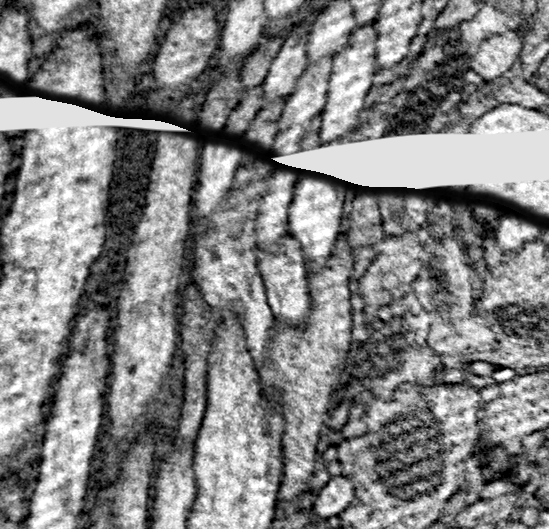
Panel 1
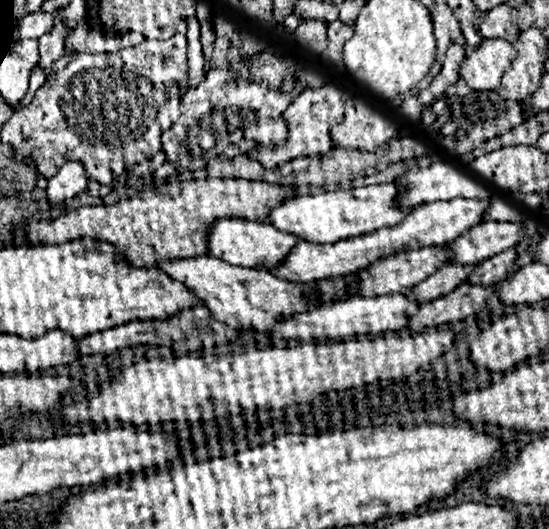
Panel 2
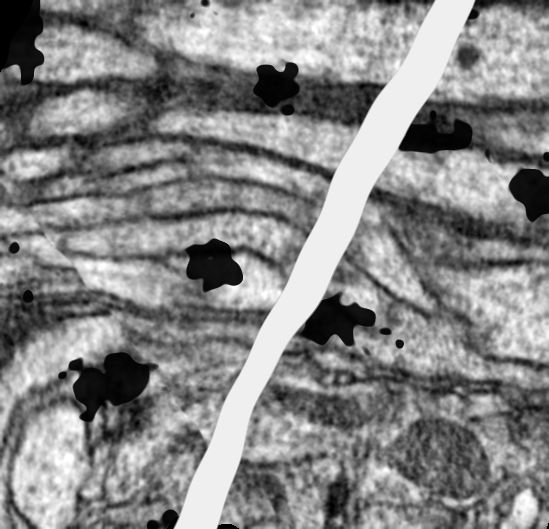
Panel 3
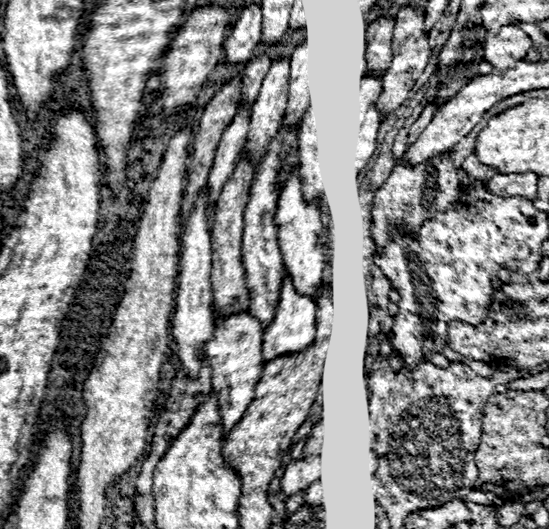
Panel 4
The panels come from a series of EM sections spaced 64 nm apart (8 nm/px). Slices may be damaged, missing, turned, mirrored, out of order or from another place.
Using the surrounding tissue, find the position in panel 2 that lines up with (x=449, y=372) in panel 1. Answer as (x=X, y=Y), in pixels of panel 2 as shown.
(x=198, y=67)

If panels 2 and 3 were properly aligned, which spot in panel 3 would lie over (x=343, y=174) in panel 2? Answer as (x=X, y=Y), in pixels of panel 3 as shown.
(x=207, y=326)

